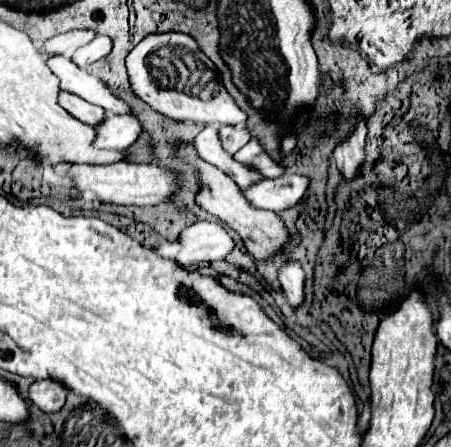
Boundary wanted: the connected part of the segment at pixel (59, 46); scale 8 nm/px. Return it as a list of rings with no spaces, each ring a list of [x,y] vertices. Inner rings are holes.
[[[76,29],[76,31],[68,31],[64,35],[56,35],[52,39],[48,39],[44,43],[44,51],[48,55],[62,55],[68,51],[74,51],[86,43],[90,43],[96,37],[96,31],[92,29]]]

